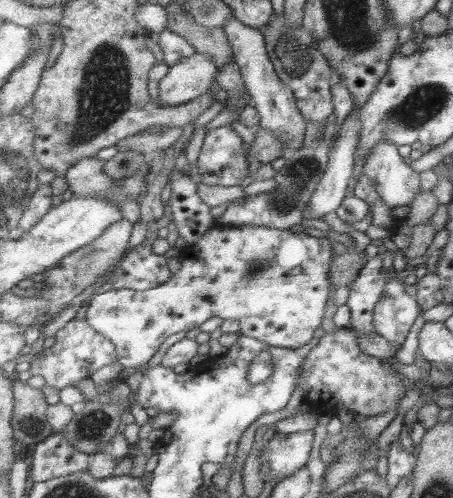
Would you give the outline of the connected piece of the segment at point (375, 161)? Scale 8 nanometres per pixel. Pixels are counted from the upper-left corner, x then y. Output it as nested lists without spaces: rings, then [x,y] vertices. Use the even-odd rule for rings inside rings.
[[[385,140],[377,142],[364,165],[365,174],[371,176],[369,180],[375,184],[377,195],[382,198],[384,204],[389,209],[410,206],[414,202],[415,196],[421,193],[421,178],[419,178],[419,173],[413,170],[412,165],[407,165],[403,161],[403,157],[399,155],[398,147],[395,144],[385,142]]]

